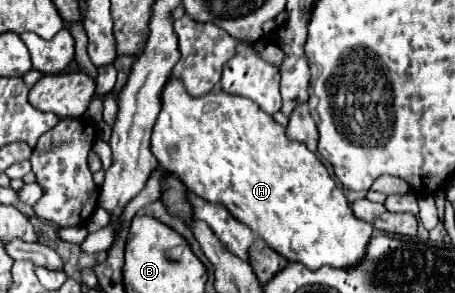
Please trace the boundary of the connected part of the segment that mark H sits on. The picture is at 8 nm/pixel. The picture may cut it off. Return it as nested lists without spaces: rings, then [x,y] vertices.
[[[172,80],[166,84],[164,88],[164,94],[162,94],[162,110],[158,114],[158,120],[154,124],[154,130],[152,130],[152,154],[156,156],[156,160],[160,162],[160,166],[164,166],[166,170],[172,170],[178,174],[178,178],[186,184],[188,190],[192,190],[196,196],[212,202],[212,204],[222,204],[230,214],[234,214],[236,220],[240,220],[242,224],[246,224],[252,232],[256,232],[272,250],[276,250],[280,256],[284,256],[286,260],[290,262],[298,262],[298,264],[304,264],[306,268],[310,270],[318,270],[322,266],[330,266],[330,268],[340,268],[340,270],[350,270],[354,266],[358,266],[362,260],[364,260],[364,252],[368,250],[368,242],[372,238],[372,224],[368,222],[362,222],[362,220],[356,220],[352,210],[350,210],[350,204],[346,200],[346,196],[342,194],[342,190],[338,188],[338,184],[330,178],[326,166],[320,162],[320,158],[310,152],[304,144],[300,142],[292,142],[286,138],[284,134],[284,128],[272,118],[268,116],[266,112],[260,110],[260,106],[256,106],[256,102],[252,102],[250,98],[244,98],[244,96],[232,96],[232,94],[226,94],[222,92],[220,88],[214,88],[212,92],[204,94],[204,96],[190,96],[182,82],[180,80]]]

